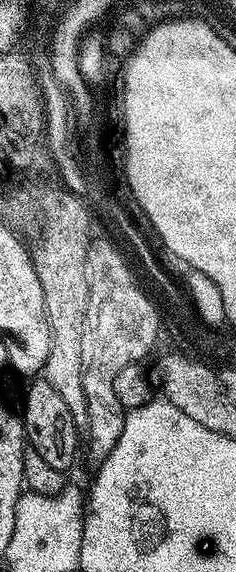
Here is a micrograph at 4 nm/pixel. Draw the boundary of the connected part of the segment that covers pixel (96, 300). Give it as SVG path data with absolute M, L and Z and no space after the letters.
M95 239L90 245L88 250L88 258L84 262L84 278L88 278L88 310L84 310L84 334L80 334L80 366L82 367L82 382L84 386L84 398L86 399L86 423L84 425L84 432L90 437L85 437L84 448L90 451L90 456L94 462L101 462L104 458L108 458L108 454L112 454L112 450L116 450L116 442L120 442L120 434L124 434L124 422L126 421L127 409L120 406L120 398L116 398L116 390L114 383L116 382L116 374L120 374L120 370L124 370L124 366L129 364L137 364L145 361L145 356L149 354L154 348L154 343L159 343L160 329L158 326L158 312L152 309L151 304L148 302L143 285L134 281L134 276L130 273L128 265L122 261L122 256L109 244L106 240Z

